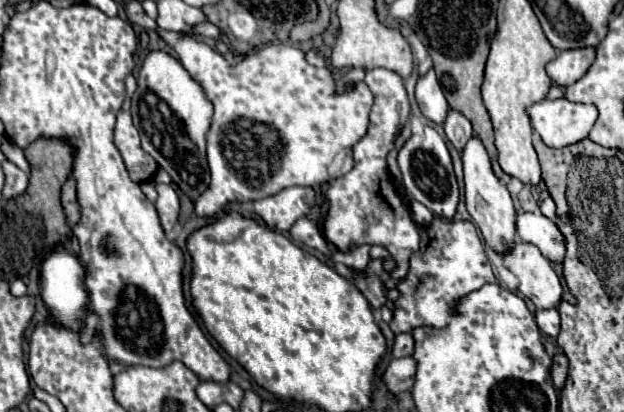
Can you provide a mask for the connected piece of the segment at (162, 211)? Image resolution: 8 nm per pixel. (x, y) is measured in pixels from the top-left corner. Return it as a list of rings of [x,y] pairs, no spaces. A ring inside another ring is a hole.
[[[155,185],[157,193],[159,193],[159,199],[155,201],[155,209],[159,213],[159,219],[161,219],[161,225],[165,229],[165,233],[169,233],[175,223],[177,223],[177,215],[179,215],[179,197],[177,193],[173,191],[171,185]]]

